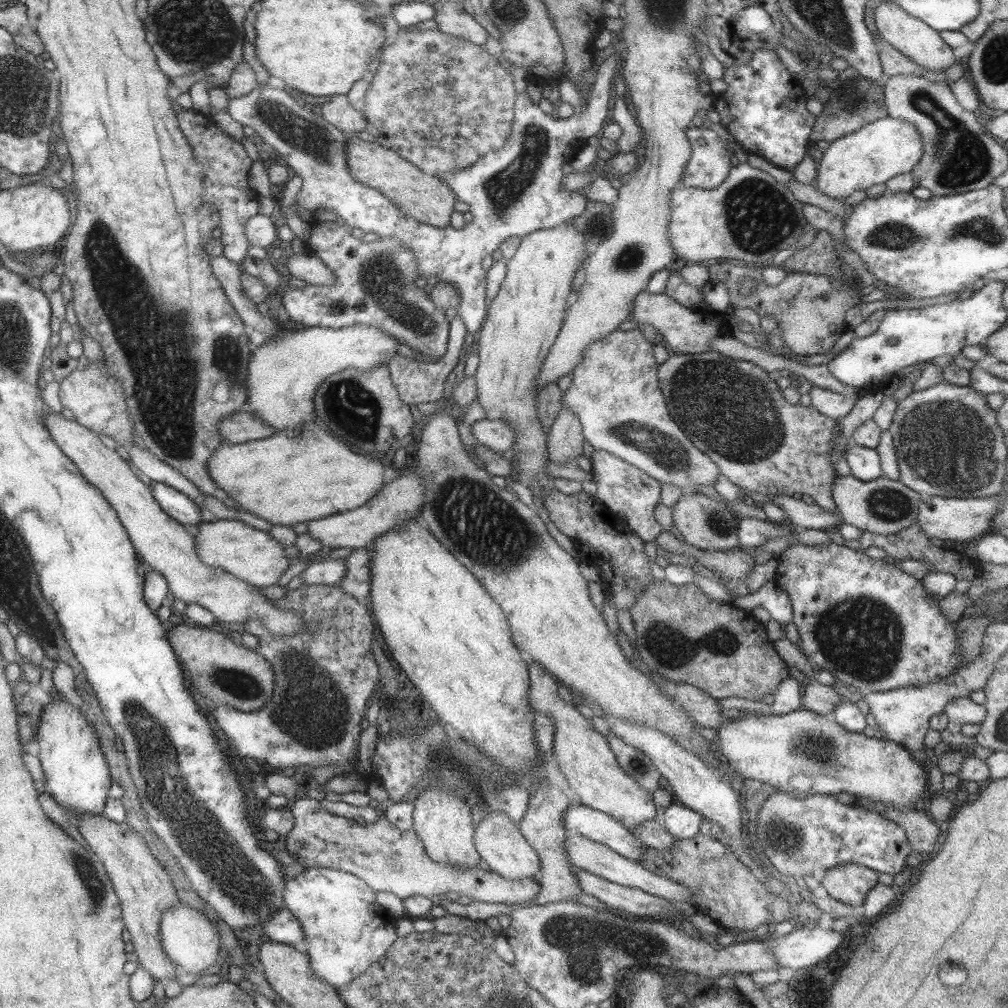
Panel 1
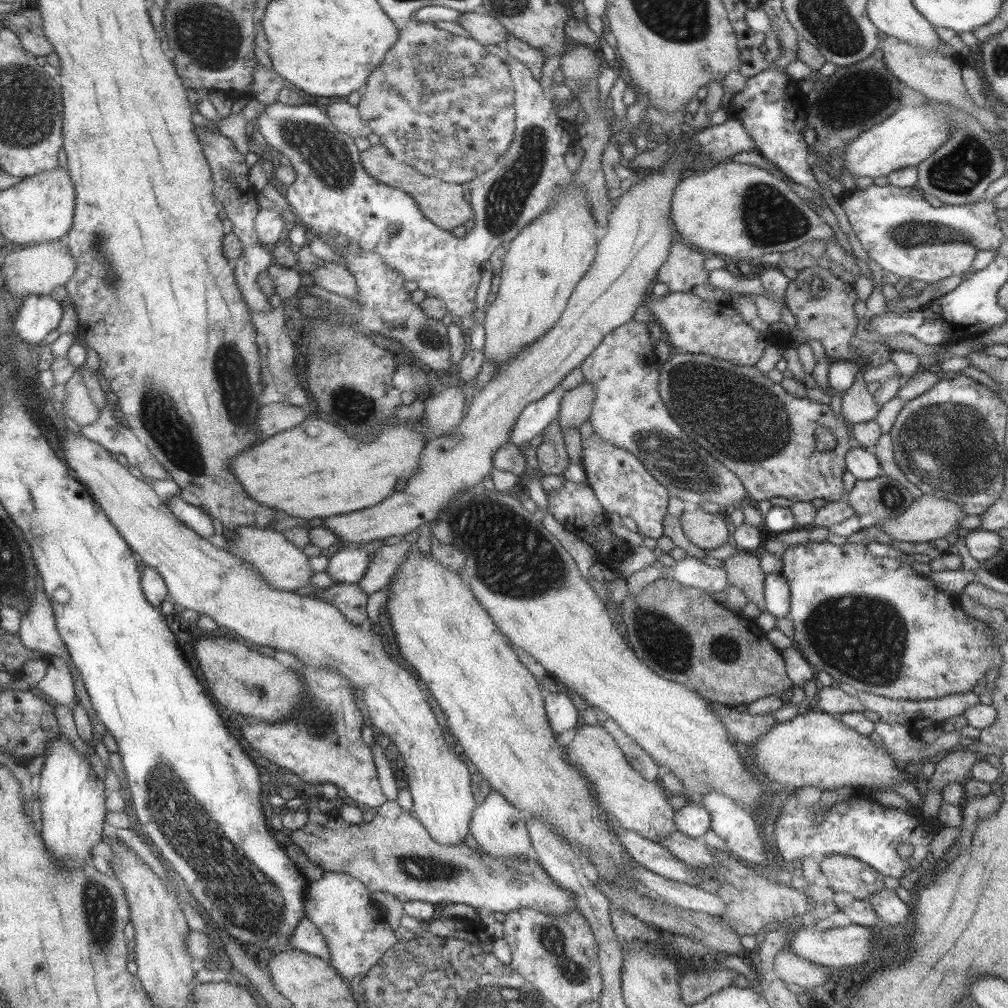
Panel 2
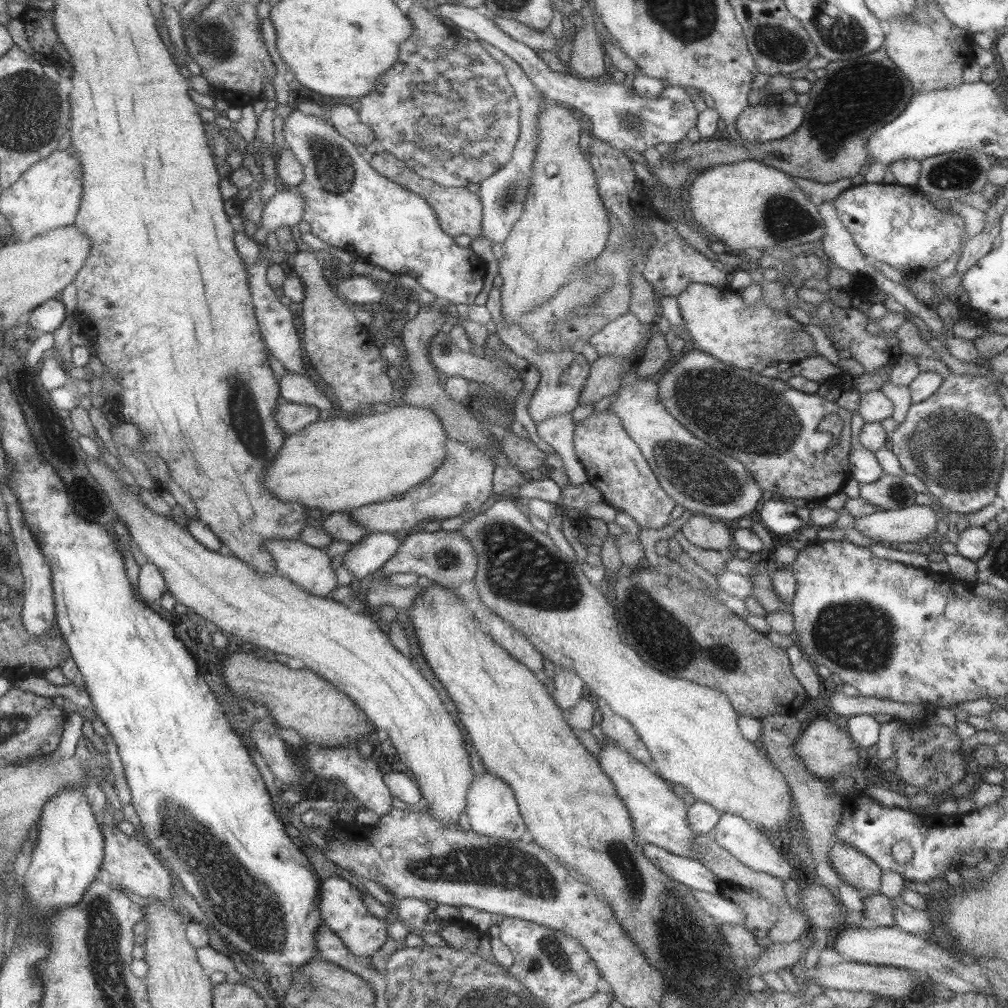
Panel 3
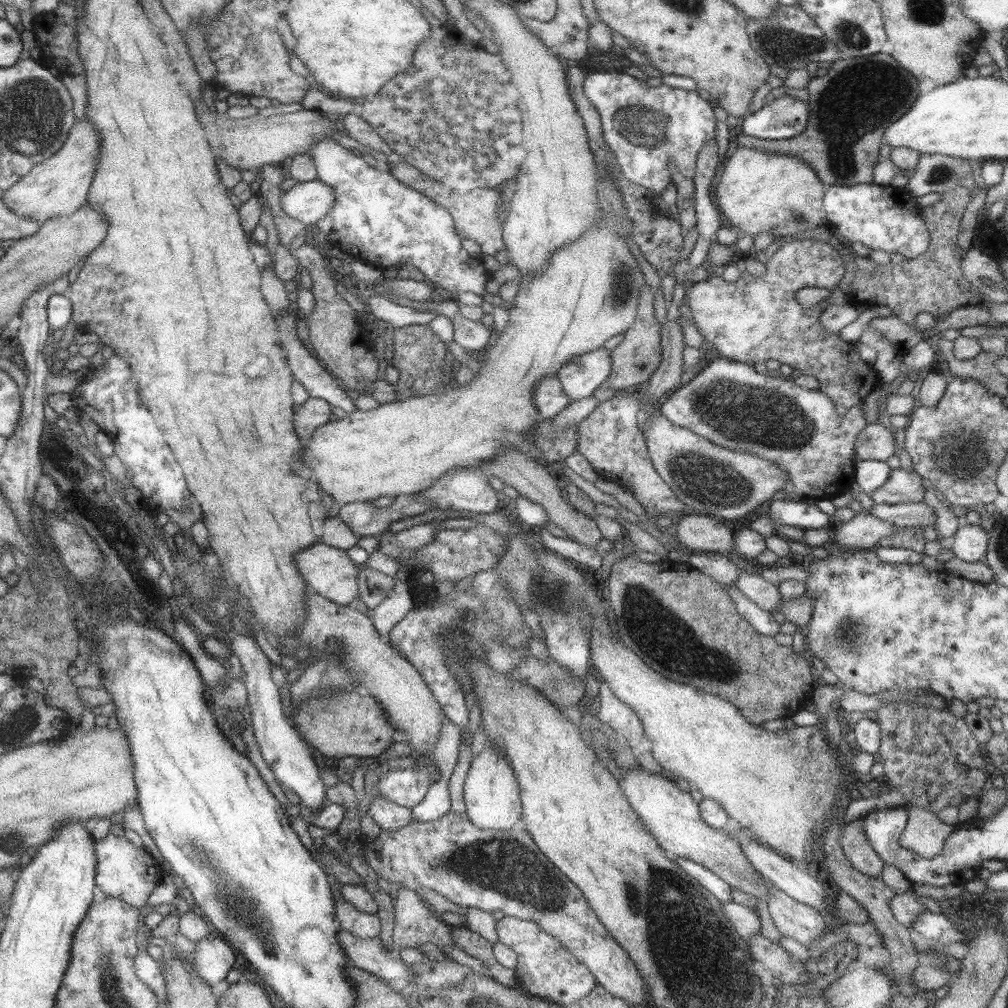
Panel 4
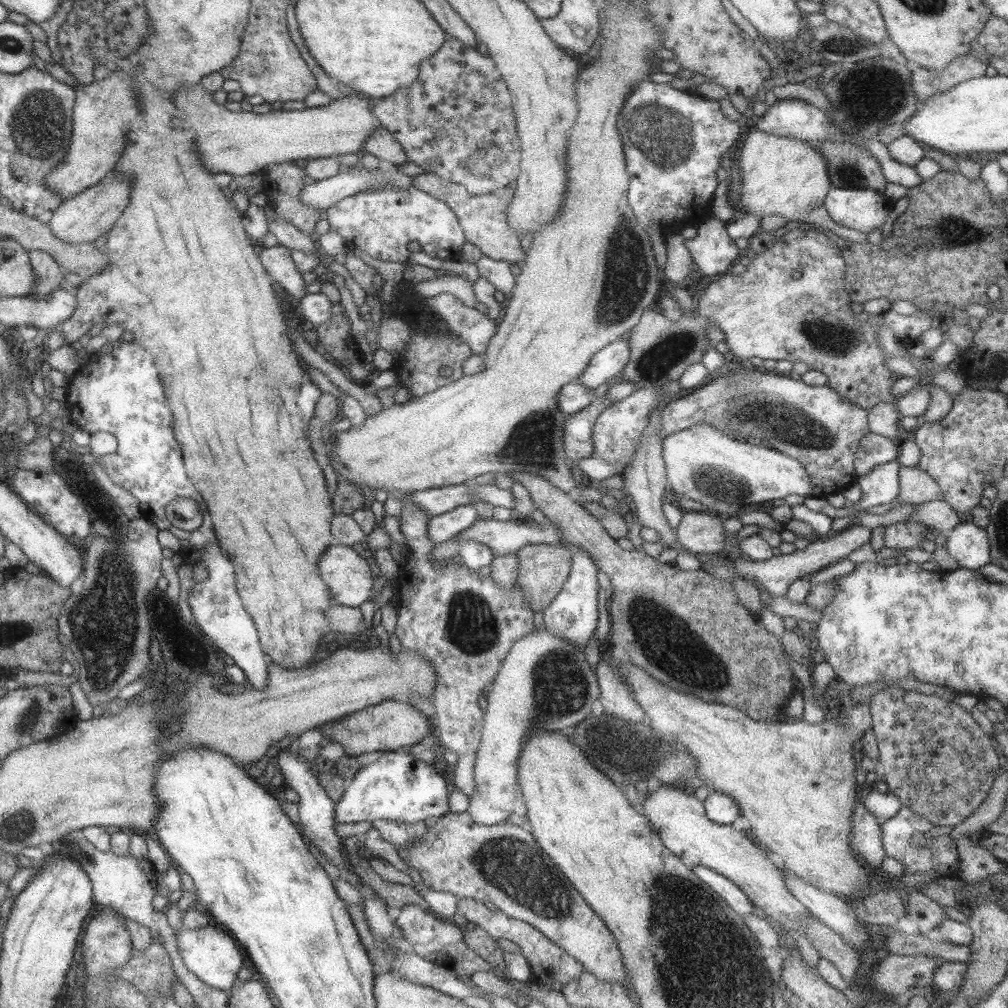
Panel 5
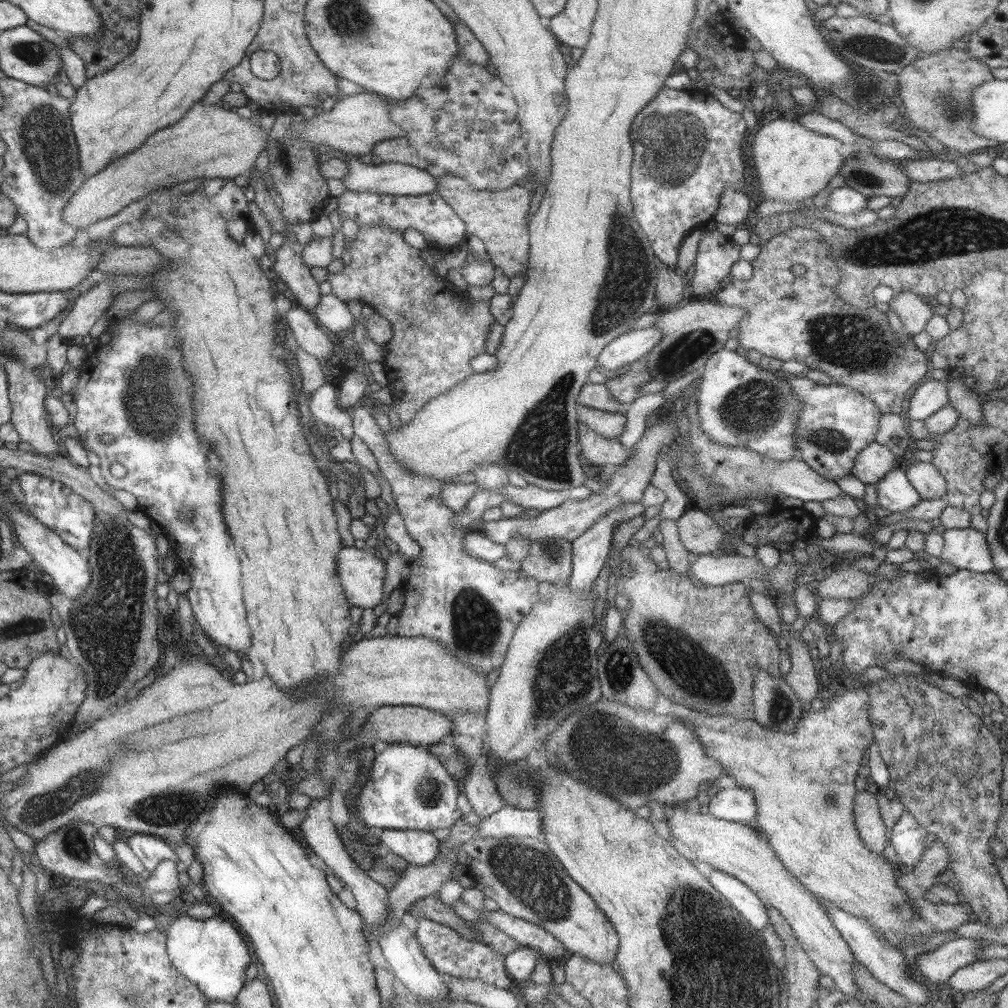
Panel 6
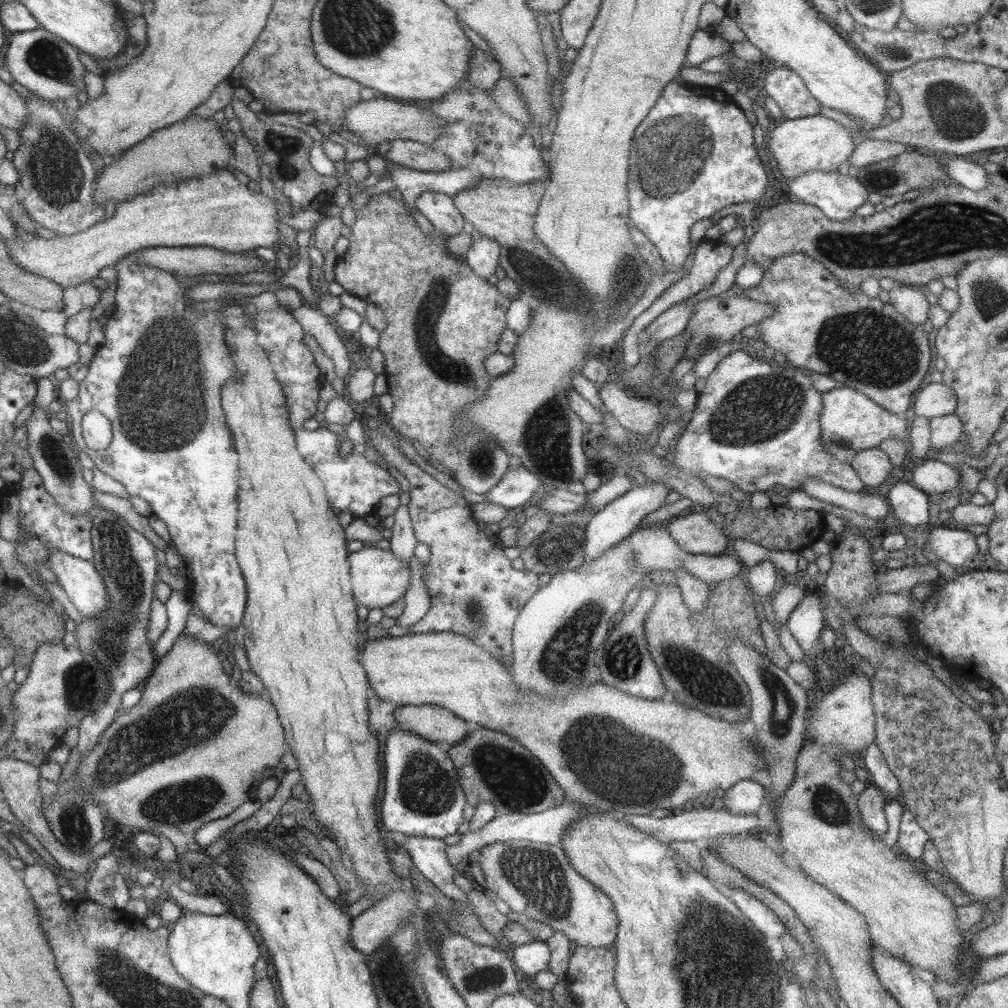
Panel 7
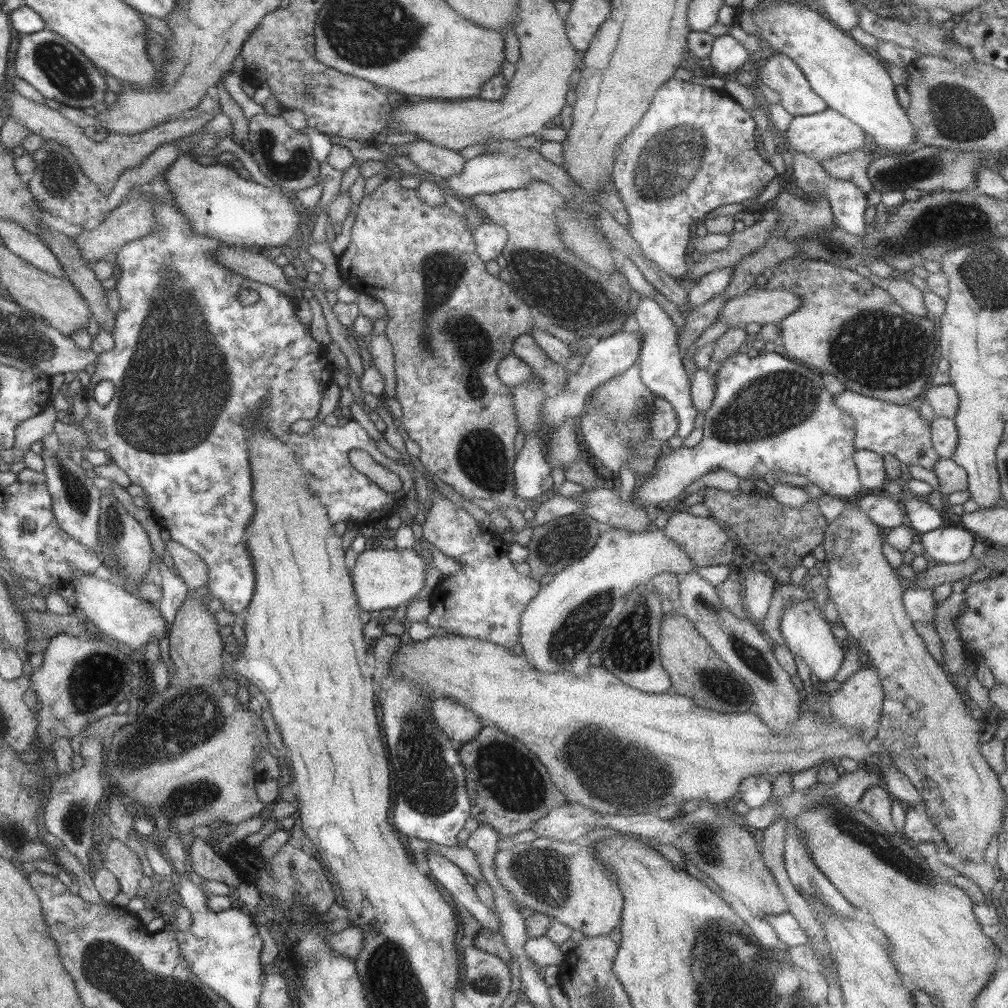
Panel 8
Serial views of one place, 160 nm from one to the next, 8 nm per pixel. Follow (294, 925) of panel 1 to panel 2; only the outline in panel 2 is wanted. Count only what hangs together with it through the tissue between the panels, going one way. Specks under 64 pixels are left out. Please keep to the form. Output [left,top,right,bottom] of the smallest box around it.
[288,916,328,960]

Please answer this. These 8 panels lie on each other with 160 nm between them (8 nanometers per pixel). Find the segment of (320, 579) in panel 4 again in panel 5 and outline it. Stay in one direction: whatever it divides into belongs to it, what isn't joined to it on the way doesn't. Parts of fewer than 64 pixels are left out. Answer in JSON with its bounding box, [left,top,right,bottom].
[317,544,373,607]

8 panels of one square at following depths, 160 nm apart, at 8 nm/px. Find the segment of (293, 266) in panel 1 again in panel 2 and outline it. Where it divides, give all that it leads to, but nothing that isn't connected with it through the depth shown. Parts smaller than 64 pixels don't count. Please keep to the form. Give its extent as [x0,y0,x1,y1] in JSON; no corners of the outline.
[311,261,357,300]

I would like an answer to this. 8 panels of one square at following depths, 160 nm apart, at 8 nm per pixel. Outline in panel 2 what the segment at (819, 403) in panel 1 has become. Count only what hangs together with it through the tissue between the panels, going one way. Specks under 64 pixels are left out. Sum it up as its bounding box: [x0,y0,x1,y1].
[841,378,877,423]

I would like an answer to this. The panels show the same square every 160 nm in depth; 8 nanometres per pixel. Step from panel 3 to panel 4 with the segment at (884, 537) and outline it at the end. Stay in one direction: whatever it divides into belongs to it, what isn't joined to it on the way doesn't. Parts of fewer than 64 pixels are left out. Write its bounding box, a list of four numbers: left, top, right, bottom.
[829,512,902,549]

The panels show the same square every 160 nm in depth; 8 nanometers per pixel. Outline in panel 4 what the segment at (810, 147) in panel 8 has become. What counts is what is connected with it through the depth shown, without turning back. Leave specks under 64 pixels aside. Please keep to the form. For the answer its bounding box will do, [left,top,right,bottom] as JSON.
[711,148,827,239]

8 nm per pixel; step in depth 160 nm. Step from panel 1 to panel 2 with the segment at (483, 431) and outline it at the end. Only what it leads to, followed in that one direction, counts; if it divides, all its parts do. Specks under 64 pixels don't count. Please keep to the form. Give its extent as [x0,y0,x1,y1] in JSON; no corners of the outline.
[508,390,560,446]

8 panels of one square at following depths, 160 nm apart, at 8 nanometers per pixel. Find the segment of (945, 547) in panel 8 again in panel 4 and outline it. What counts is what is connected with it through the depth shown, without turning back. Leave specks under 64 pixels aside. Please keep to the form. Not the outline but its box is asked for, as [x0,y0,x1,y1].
[952,525,988,562]

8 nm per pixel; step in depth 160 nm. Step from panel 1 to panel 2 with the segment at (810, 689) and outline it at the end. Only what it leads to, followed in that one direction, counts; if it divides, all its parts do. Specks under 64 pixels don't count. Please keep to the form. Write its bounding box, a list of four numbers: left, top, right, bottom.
[814,686,865,716]

